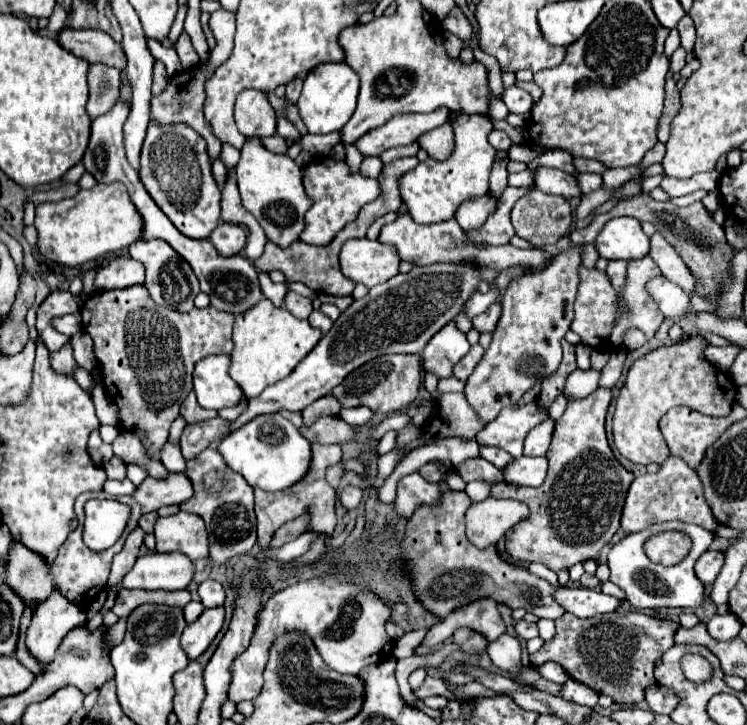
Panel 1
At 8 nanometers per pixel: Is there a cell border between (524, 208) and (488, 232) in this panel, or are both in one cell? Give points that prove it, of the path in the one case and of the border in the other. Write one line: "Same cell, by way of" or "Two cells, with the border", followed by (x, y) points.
Two cells, with the border (515, 235), (511, 221), (512, 208), (522, 196), (526, 196), (533, 188)

